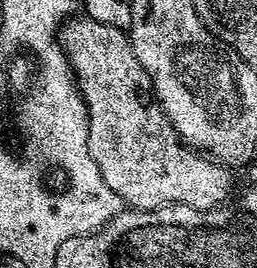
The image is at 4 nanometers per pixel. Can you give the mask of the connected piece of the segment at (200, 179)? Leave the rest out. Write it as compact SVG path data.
M71 16L61 26L60 44L86 104L88 151L95 159L104 182L132 209L159 209L161 205L171 203L191 205L193 209L213 209L223 204L231 196L230 188L234 185L231 166L190 148L178 136L160 107L148 71L136 57L129 32L125 28L117 29L106 21L97 21L94 17L78 16Z

